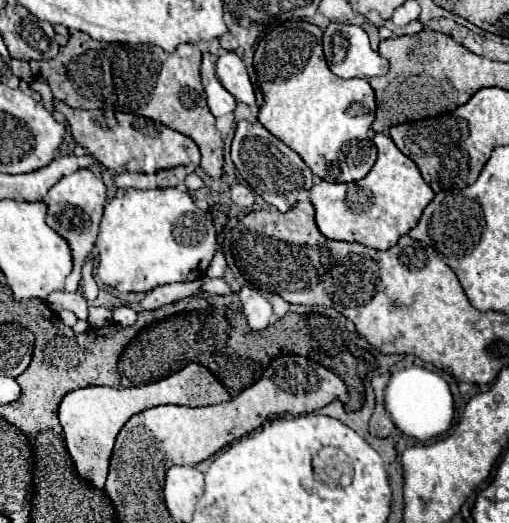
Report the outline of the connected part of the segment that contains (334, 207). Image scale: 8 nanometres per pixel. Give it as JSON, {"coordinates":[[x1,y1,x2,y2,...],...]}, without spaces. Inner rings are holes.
{"coordinates":[[376,134,374,144,378,148,376,164,360,182,330,184,320,180,318,186,310,188,310,202,314,206,316,226,326,238,388,250,418,224,434,192,416,170,416,164,396,148,390,136]]}

